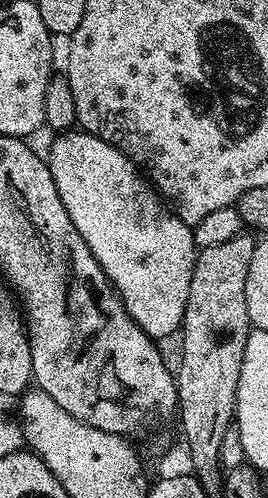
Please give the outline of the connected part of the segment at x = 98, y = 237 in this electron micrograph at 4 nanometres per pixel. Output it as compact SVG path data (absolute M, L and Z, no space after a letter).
M72 129L66 133L56 134L54 138L55 140L51 143L51 155L48 154L46 156L47 168L51 170L53 185L57 185L57 193L61 197L61 205L65 205L65 213L69 213L69 221L73 221L73 225L77 229L77 233L81 233L85 245L89 245L97 265L101 265L101 269L107 275L107 280L118 291L129 317L133 319L135 324L150 339L156 341L163 341L166 335L171 335L174 331L176 334L183 326L185 305L189 301L189 281L193 281L193 269L195 268L195 257L197 254L194 230L188 227L186 223L182 223L175 215L175 212L165 206L164 200L152 190L148 180L144 178L139 168L132 163L128 155L121 153L113 145L101 141L101 137L93 137L88 131L82 129Z

